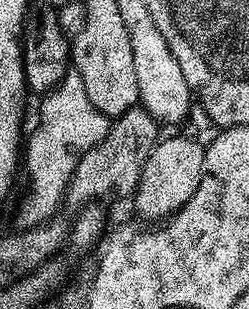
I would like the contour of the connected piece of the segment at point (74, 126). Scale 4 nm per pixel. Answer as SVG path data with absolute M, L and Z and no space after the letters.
M75 71L68 72L58 87L43 94L41 101L40 122L29 137L27 134L22 149L22 165L28 168L28 190L16 209L17 230L43 225L61 212L64 194L82 155L100 142L110 124L110 118L90 103L90 95L82 87L82 75Z

